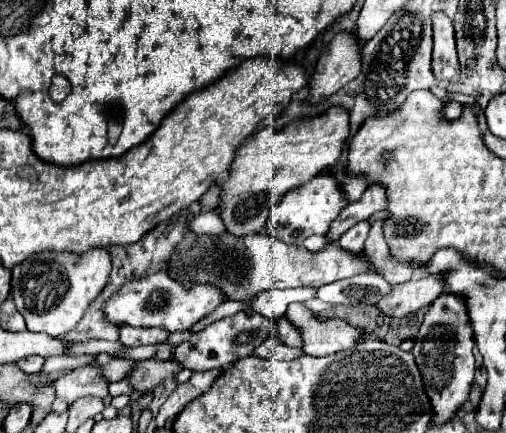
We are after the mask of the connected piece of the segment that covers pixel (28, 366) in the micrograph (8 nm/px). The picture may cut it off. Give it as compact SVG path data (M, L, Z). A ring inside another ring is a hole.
M29 356L29 358L23 358L17 362L17 366L25 372L25 374L37 374L43 366L45 358L43 356Z

